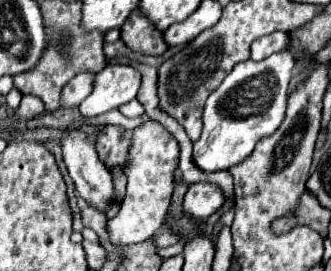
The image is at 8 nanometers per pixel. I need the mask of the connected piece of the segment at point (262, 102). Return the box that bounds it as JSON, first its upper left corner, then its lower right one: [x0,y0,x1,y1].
[193,51,295,173]

